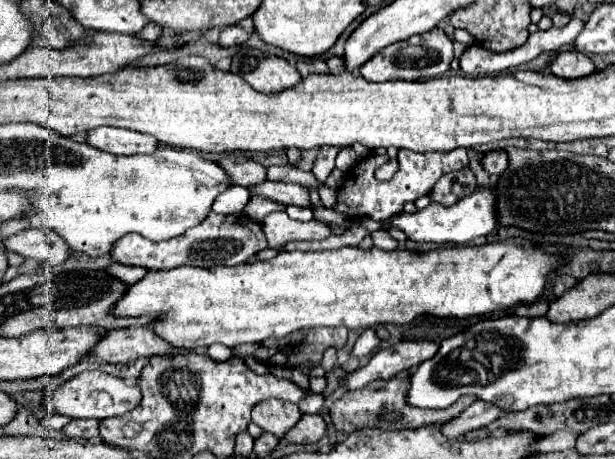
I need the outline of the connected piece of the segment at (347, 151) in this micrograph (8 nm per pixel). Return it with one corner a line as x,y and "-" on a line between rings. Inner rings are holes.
341,148
339,154
337,154
337,168
347,172
353,168
353,164
357,162
357,154
353,148

